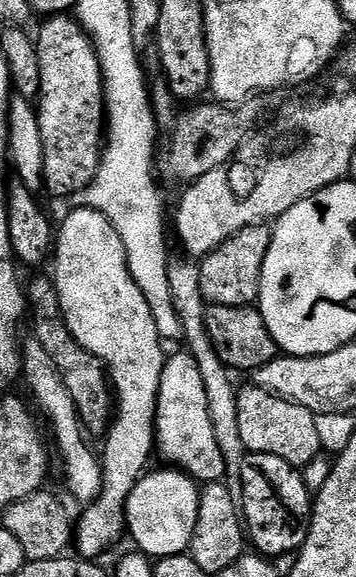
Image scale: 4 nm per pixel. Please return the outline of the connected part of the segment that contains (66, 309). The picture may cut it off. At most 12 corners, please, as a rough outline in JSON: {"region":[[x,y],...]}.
{"region":[[74,206],[57,296],[109,373],[101,493],[75,523],[96,560],[150,470],[167,358],[115,226]]}

